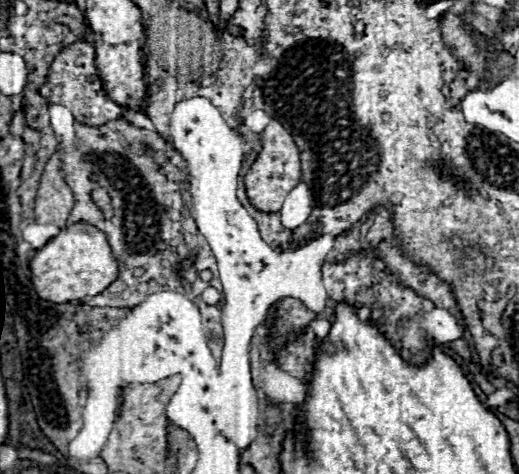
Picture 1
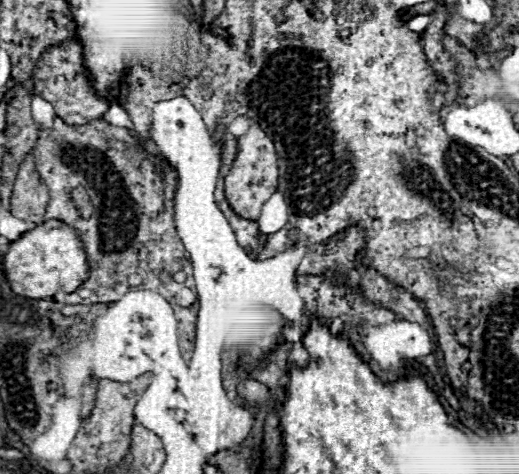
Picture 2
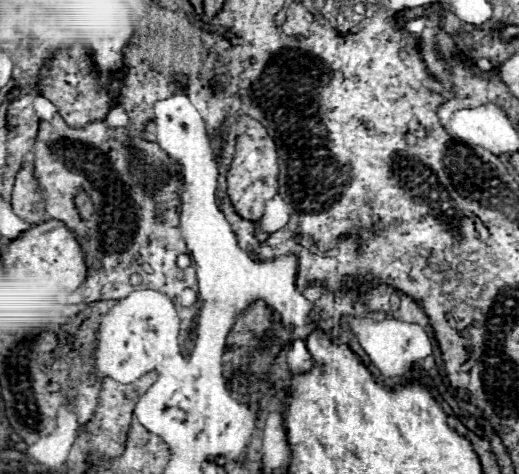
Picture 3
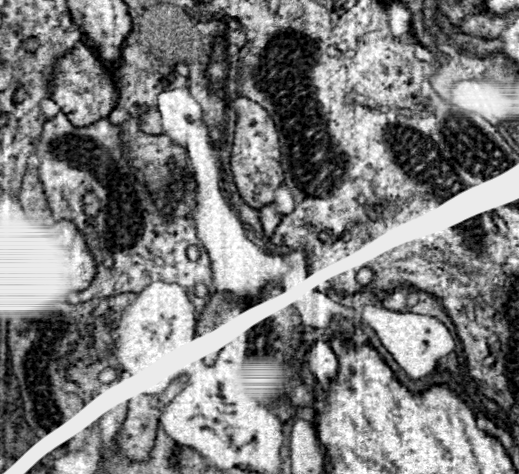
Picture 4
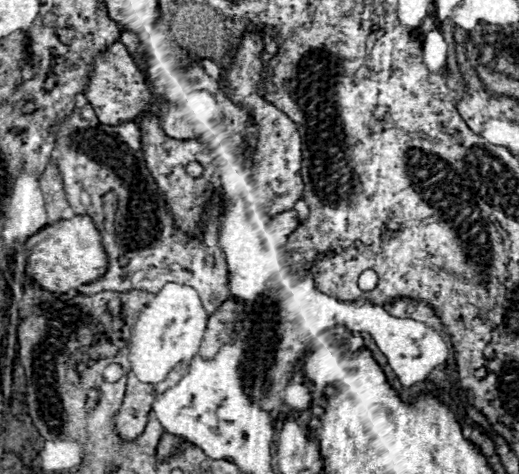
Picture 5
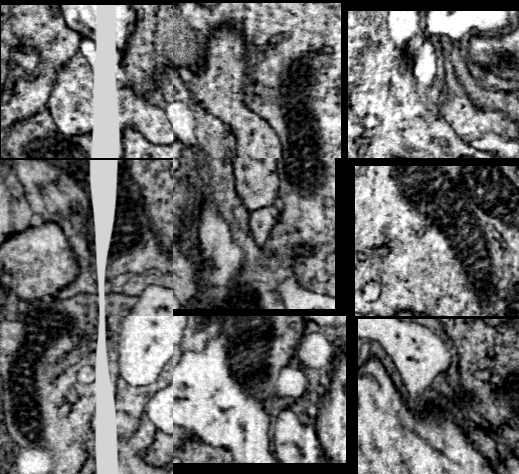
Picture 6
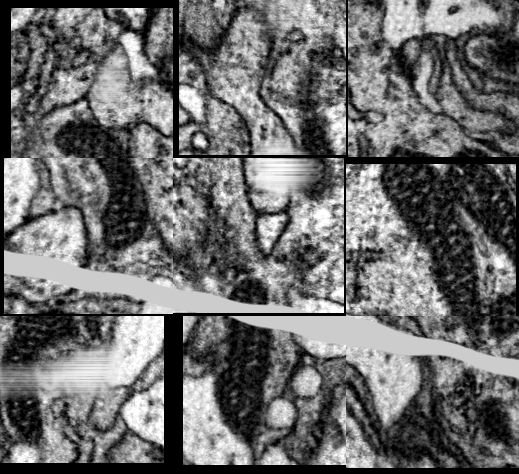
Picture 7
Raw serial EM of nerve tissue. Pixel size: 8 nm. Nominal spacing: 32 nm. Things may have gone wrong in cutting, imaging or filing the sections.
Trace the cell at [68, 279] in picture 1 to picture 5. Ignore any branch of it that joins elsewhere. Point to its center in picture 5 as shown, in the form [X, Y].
[69, 254]

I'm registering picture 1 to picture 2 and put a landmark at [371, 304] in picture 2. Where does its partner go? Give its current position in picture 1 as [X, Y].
[399, 294]

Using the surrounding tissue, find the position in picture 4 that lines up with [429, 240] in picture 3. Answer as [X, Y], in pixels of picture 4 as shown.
[446, 235]

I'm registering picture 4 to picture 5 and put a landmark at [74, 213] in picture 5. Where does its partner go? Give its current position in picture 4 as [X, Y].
[56, 220]

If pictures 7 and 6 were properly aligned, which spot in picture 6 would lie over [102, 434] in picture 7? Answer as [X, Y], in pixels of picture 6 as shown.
[128, 435]

